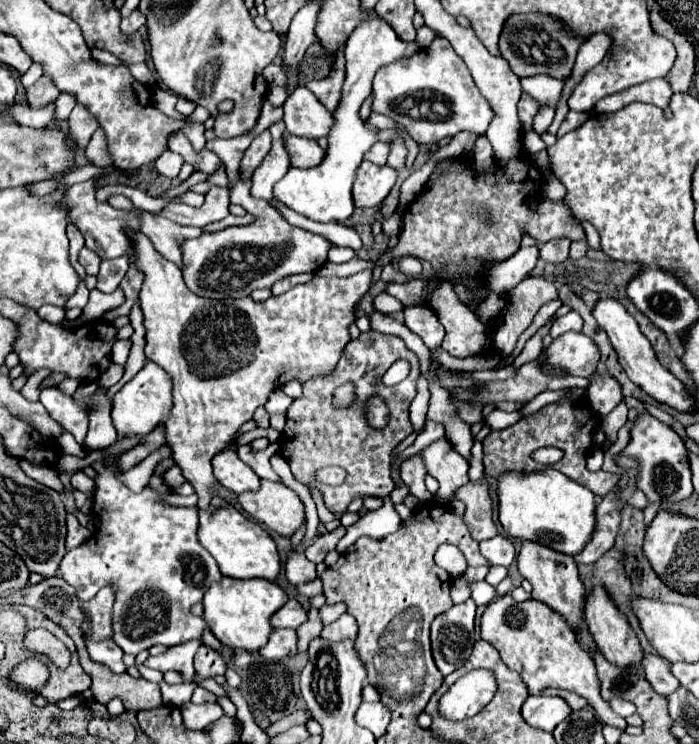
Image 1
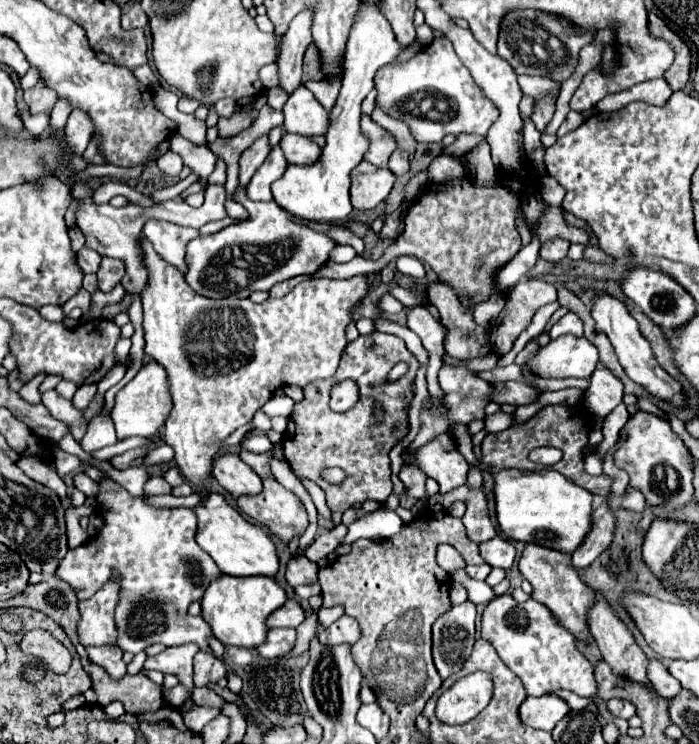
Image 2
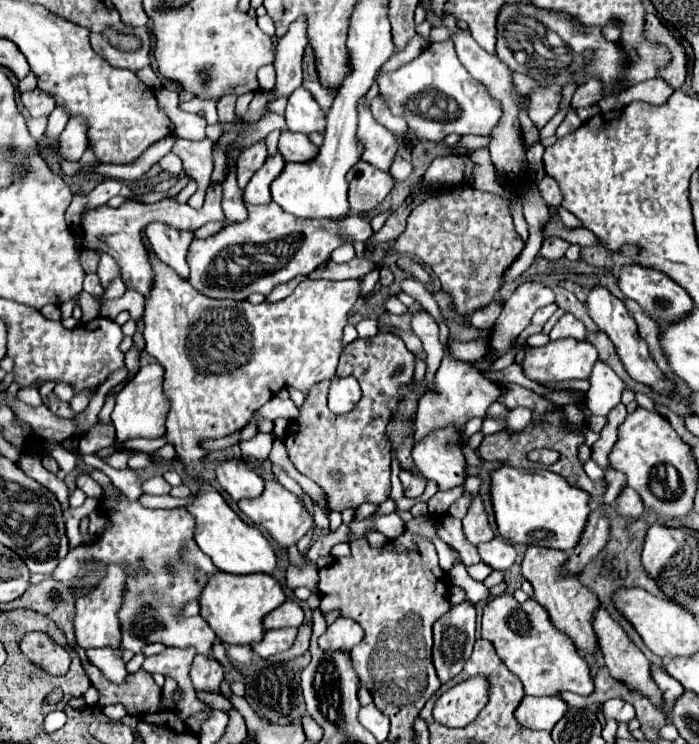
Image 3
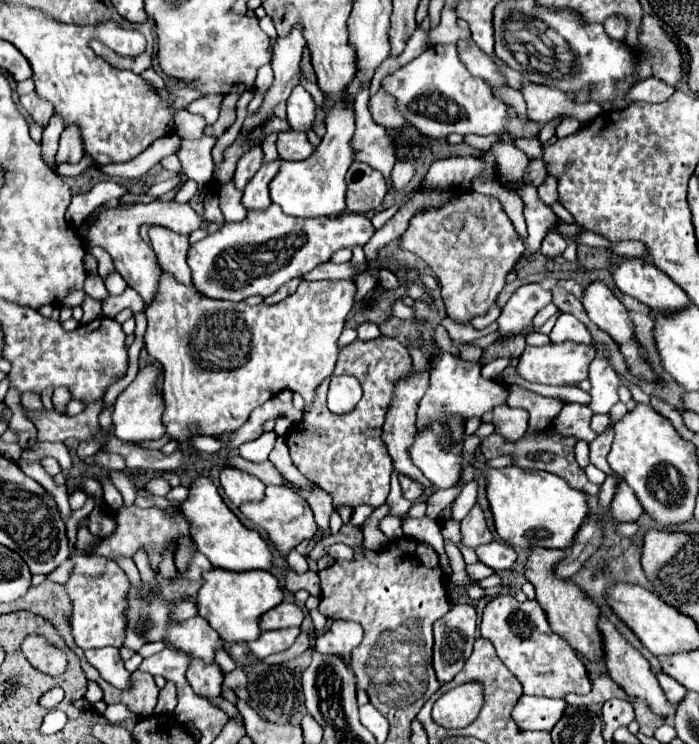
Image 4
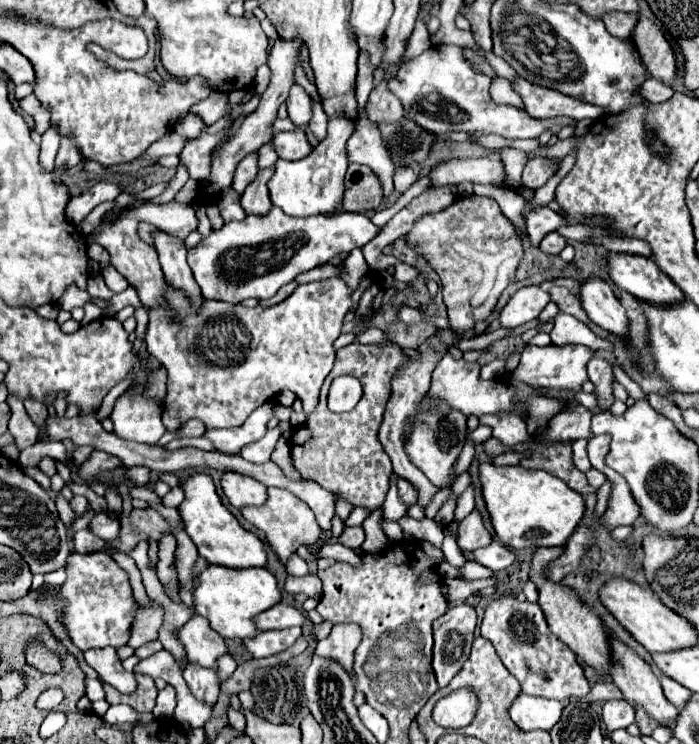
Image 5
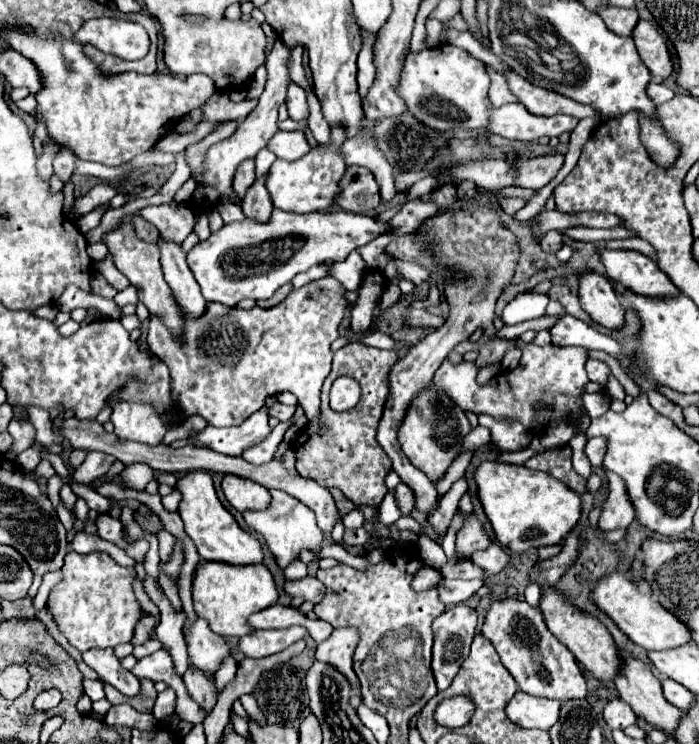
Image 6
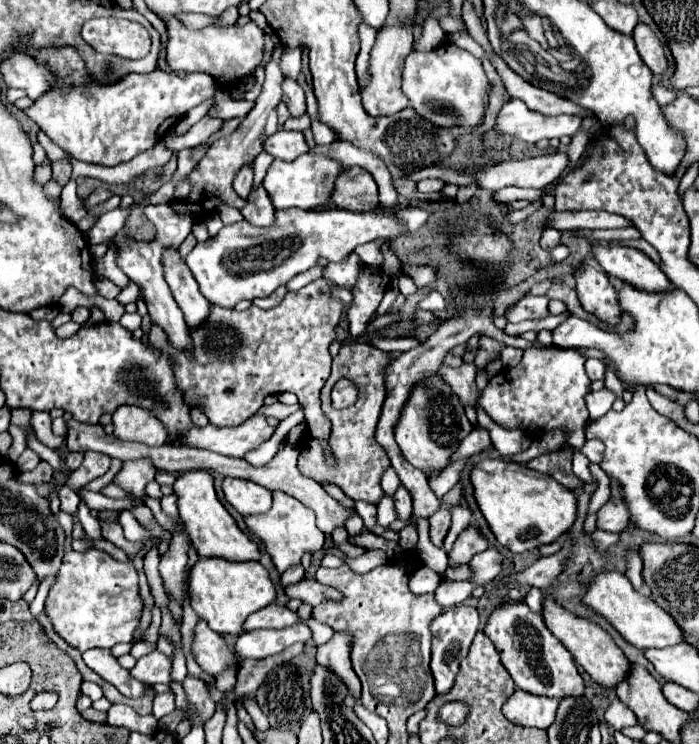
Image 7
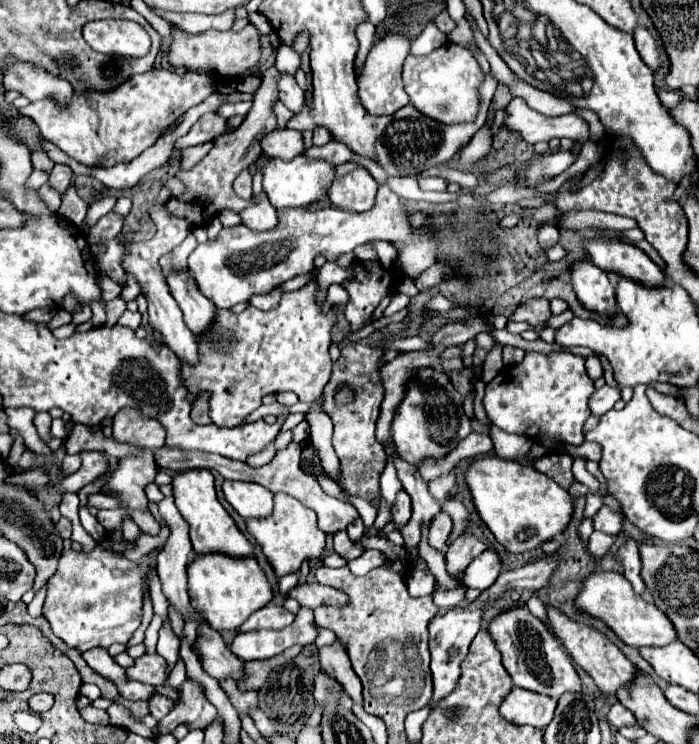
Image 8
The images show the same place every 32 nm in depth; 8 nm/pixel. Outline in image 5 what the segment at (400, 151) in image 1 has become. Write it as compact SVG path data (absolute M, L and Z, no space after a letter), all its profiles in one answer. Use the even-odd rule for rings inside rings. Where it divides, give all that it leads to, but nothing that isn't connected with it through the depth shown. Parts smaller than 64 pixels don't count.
M396 166L396 172L394 172L394 186L402 186L402 188L410 188L419 176L416 176L416 172L410 168L410 166Z

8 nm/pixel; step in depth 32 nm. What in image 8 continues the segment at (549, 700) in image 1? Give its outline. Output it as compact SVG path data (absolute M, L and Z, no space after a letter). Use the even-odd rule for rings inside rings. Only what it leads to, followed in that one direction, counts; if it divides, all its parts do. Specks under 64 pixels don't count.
M514 688L502 702L500 714L512 724L528 724L534 728L546 728L554 718L556 704L558 704L556 698Z

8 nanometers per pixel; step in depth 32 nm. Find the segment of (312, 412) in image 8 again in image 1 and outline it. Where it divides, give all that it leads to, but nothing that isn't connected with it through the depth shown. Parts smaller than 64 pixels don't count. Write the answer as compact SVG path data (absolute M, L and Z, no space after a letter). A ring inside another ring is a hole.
M128 230L126 236L132 242L134 264L144 274L140 290L140 308L144 312L146 326L146 358L164 368L174 382L174 408L166 420L166 444L172 448L176 464L182 468L186 480L198 494L198 508L208 510L218 480L212 474L212 456L236 438L240 426L252 420L258 406L264 406L268 394L290 380L308 380L332 372L340 352L350 340L348 326L356 320L356 302L366 294L372 282L372 270L362 270L348 278L338 276L314 276L308 284L298 284L286 294L270 296L264 302L248 298L228 300L204 300L188 292L180 268L154 250L148 236L140 230Z

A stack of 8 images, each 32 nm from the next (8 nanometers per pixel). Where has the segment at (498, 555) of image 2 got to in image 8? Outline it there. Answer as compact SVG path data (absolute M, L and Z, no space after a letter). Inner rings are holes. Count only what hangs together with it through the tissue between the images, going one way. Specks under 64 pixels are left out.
M488 548L486 552L482 552L480 556L476 556L472 560L472 564L466 568L466 578L464 578L464 584L470 586L470 588L480 588L480 590L486 590L490 588L496 578L500 576L500 568L502 568L502 562L500 562L500 556Z

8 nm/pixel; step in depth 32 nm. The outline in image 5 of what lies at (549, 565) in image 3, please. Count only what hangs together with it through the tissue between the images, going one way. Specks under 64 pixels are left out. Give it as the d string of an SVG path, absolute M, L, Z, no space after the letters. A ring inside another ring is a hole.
M536 548L532 562L530 562L530 580L536 584L538 588L538 604L544 610L544 616L548 620L550 630L560 636L560 640L564 640L568 644L568 648L572 648L572 652L586 662L588 666L596 668L602 674L610 672L610 648L608 648L608 634L602 626L602 620L598 618L596 610L590 608L588 604L584 604L580 600L580 596L574 592L574 588L568 588L560 582L552 582L546 578L546 568L552 560L556 560L564 550L562 548Z

